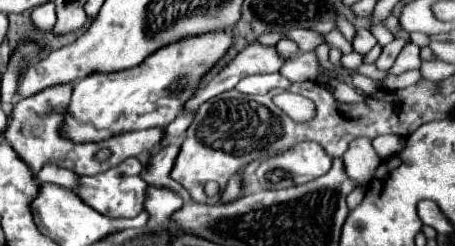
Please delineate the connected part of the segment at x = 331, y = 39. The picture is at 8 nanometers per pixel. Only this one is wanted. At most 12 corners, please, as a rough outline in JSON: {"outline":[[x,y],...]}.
{"outline":[[337,28],[326,34],[330,47],[338,48],[342,54],[353,51],[352,44]]}

